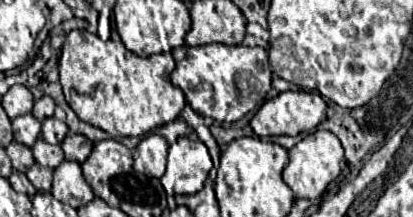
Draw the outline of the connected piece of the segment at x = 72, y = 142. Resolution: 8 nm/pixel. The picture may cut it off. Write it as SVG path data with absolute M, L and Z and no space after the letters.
M68 133L66 139L62 141L62 149L64 149L64 155L68 161L78 161L78 163L84 163L92 151L94 143L84 137L84 135L78 135L78 133Z

